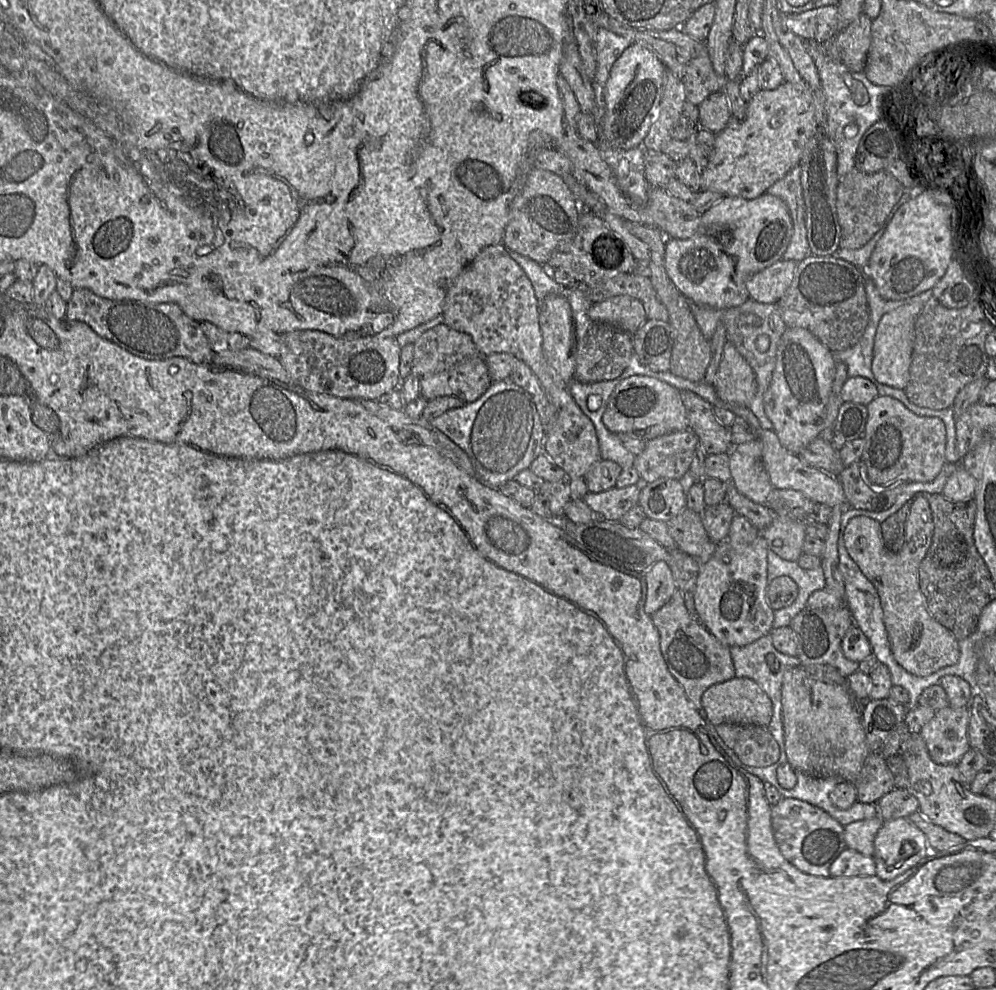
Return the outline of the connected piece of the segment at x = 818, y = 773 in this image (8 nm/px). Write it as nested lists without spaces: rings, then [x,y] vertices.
[[[792,667],[783,676],[781,706],[786,762],[796,772],[818,778],[840,778],[843,782],[854,783],[860,776],[868,749],[861,724],[861,704],[847,686],[816,680],[808,676],[803,667]]]

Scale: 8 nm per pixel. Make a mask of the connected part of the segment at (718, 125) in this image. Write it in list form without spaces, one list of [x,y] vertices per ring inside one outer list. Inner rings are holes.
[[[723,90],[709,95],[699,107],[699,126],[715,134],[720,133],[731,121],[728,97]]]

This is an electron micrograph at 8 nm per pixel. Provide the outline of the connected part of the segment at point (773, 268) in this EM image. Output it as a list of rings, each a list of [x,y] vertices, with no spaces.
[[[781,259],[752,275],[746,282],[749,299],[777,303],[791,285],[798,262]]]

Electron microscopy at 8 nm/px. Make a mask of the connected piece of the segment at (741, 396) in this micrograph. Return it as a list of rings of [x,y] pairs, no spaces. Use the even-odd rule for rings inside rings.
[[[730,341],[724,345],[712,387],[720,400],[738,406],[749,407],[756,393],[754,371]]]

